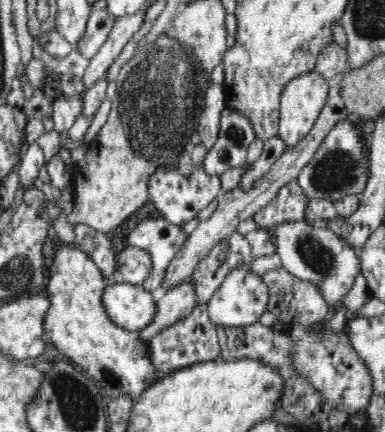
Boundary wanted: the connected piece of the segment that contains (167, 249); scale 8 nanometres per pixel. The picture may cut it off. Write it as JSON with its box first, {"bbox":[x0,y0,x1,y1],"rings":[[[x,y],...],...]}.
{"bbox":[126,218,188,292],"rings":[[[164,218],[142,221],[126,239],[128,245],[148,250],[152,258],[152,271],[141,285],[149,292],[161,285],[164,273],[181,245],[188,240],[180,226]]]}

